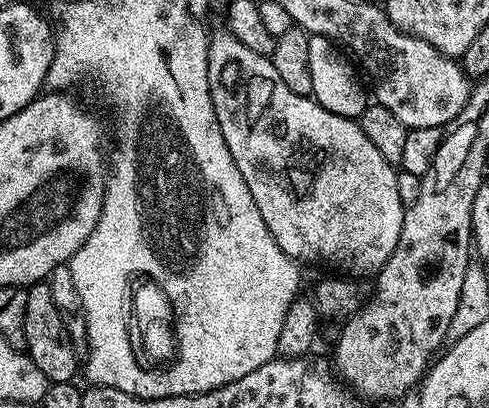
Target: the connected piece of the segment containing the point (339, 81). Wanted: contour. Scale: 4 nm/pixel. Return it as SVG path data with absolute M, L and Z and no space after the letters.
M227 31L216 34L213 32L208 42L208 82L210 83L210 99L214 103L214 115L218 119L218 127L222 127L222 139L226 139L226 147L230 147L230 155L234 159L234 163L238 167L238 171L242 171L242 179L246 179L246 187L250 187L250 195L254 195L254 203L258 203L258 211L262 211L262 219L266 219L266 227L270 227L270 235L274 235L278 247L282 247L285 255L305 266L307 266L306 264L325 265L328 271L335 271L337 274L347 275L352 279L365 279L364 277L368 276L371 278L383 269L384 264L390 259L390 255L394 255L394 247L398 247L398 239L402 231L406 206L402 203L402 199L398 199L398 179L396 178L398 169L386 159L382 159L378 147L374 147L374 143L370 143L370 139L366 139L359 120L357 120L366 110L368 99L364 97L353 62L335 42L326 36L310 35L308 42L310 43L309 64L313 98L311 96L303 97L290 91L290 87L286 87L286 83L282 83L278 71L274 71L271 56L258 51L250 51L250 47L238 43L238 39Z

